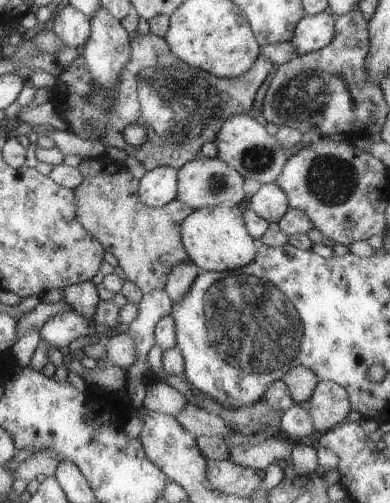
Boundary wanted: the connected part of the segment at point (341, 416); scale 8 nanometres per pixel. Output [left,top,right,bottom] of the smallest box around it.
[310,380,352,433]

